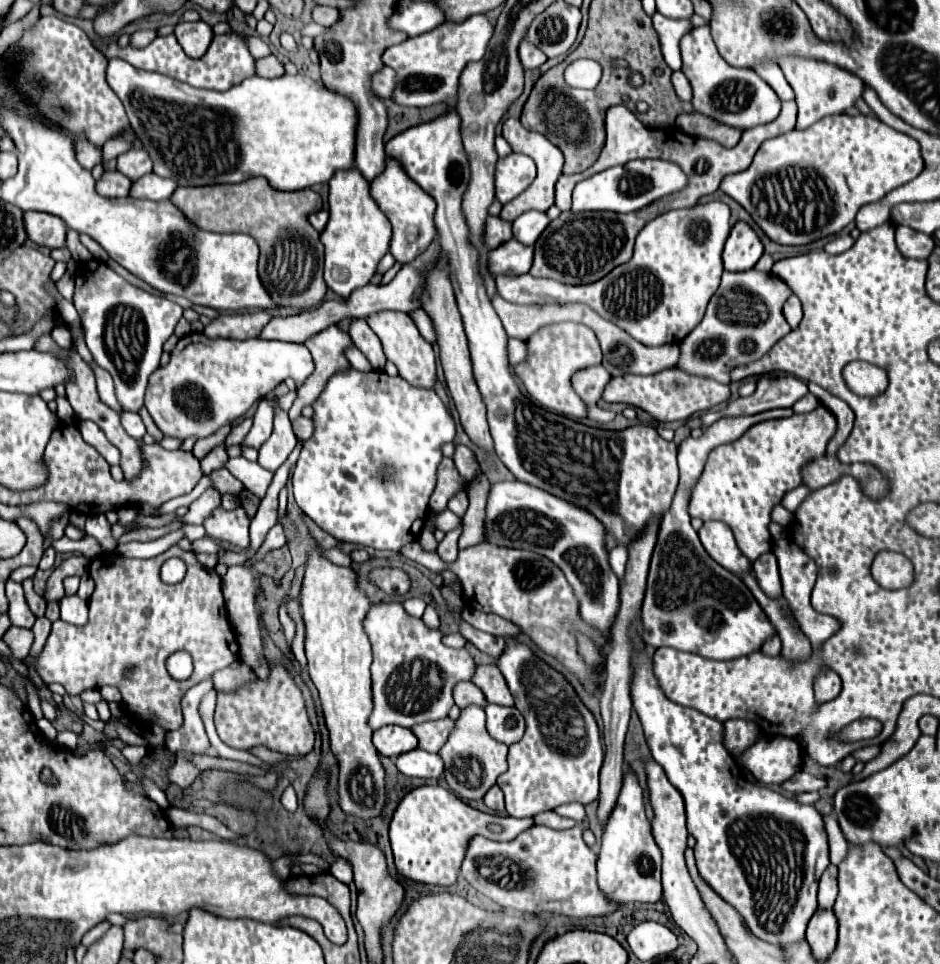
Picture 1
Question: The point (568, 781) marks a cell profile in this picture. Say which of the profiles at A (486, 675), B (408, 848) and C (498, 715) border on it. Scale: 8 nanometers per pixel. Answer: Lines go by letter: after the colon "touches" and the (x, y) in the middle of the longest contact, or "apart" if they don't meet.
A: touches (506, 683)
B: touches (519, 817)
C: touches (524, 725)

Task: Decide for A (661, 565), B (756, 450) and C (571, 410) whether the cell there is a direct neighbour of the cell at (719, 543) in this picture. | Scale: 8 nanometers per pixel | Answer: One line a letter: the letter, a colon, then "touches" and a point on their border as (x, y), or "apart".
A: touches (713, 559)
B: touches (733, 537)
C: apart

